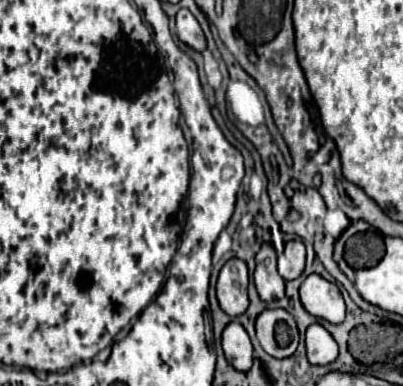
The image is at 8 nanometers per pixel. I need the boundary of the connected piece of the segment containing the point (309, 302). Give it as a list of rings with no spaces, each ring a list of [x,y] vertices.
[[[310,274],[302,282],[300,300],[304,308],[316,318],[328,320],[332,324],[340,324],[346,318],[346,304],[340,290],[318,274]]]

